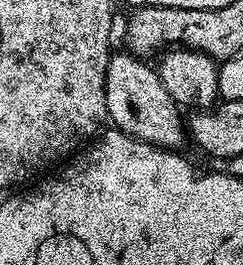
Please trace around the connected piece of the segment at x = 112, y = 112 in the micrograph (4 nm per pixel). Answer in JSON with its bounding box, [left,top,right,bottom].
[105,52,187,150]

